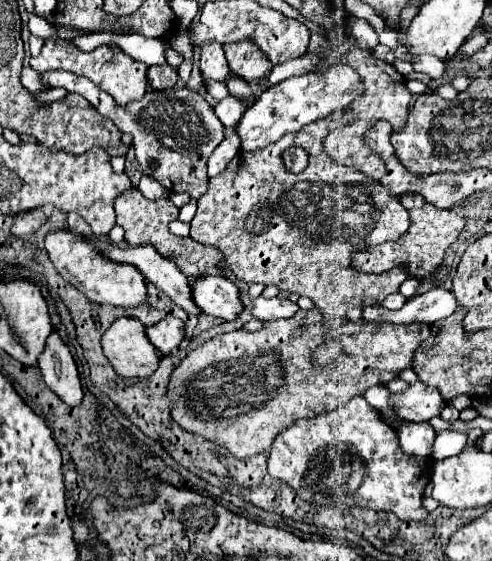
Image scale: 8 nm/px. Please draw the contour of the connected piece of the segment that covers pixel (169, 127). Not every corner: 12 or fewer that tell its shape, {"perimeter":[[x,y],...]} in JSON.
{"perimeter":[[41,72],[131,134],[143,174],[169,192],[207,192],[225,128],[189,88],[119,106],[87,78]]}

